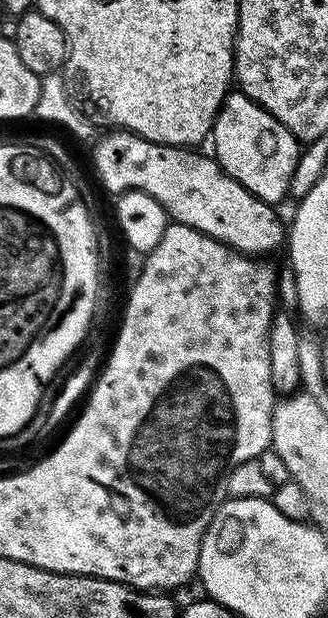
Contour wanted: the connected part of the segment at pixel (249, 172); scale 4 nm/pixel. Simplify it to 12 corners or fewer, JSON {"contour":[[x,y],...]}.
{"contour":[[232,90],[213,155],[266,203],[288,198],[301,144]]}

